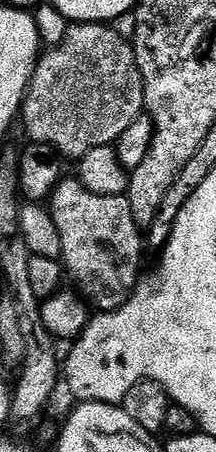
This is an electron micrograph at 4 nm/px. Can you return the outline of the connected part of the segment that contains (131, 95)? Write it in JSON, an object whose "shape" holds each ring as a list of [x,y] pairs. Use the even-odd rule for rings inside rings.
{"shape":[[[83,21],[70,24],[65,38],[42,52],[19,117],[22,122],[25,120],[30,142],[55,147],[62,158],[80,159],[95,147],[113,145],[145,112],[145,84],[132,44],[112,24]]]}

